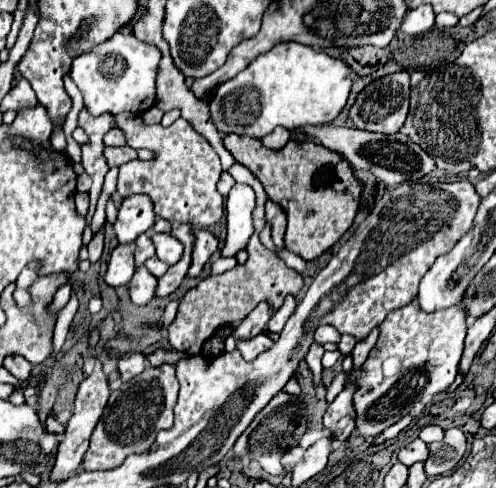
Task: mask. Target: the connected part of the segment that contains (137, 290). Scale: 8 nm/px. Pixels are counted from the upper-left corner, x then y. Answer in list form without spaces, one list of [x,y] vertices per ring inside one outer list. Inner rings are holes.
[[[141,265],[131,281],[129,293],[131,293],[131,301],[135,305],[147,305],[153,297],[155,297],[155,289],[157,289],[157,277],[153,273],[149,273],[149,269],[145,265]]]

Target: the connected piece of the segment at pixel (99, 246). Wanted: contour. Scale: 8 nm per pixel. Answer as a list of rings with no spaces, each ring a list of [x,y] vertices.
[[[105,225],[93,235],[91,243],[87,245],[87,251],[89,251],[89,261],[95,263],[97,259],[101,259],[101,253],[103,253],[103,241],[105,241]]]

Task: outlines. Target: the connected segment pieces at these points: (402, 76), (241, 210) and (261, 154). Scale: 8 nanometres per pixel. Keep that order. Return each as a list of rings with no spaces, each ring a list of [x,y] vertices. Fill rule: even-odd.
[[[397,71],[371,81],[355,99],[349,109],[349,119],[357,129],[377,131],[377,133],[397,133],[407,117],[409,109],[409,71]]]
[[[235,183],[227,197],[227,241],[223,255],[235,255],[239,249],[247,247],[253,233],[251,211],[255,207],[255,193],[249,185]]]
[[[227,135],[223,143],[233,157],[263,183],[267,197],[281,205],[287,213],[285,249],[305,261],[317,259],[331,249],[361,211],[363,181],[355,177],[351,163],[339,151],[327,149],[313,141],[295,139],[289,139],[283,149],[273,151],[265,149],[257,139],[241,135]],[[307,209],[313,209],[309,219],[305,217]]]

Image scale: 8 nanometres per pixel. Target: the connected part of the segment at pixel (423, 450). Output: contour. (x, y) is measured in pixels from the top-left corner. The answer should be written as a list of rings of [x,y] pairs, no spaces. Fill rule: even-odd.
[[[415,439],[415,441],[411,441],[407,447],[403,447],[401,451],[399,451],[399,461],[403,463],[403,465],[407,465],[407,467],[411,467],[413,463],[417,463],[417,461],[425,461],[427,459],[427,445],[421,441],[421,439]]]

